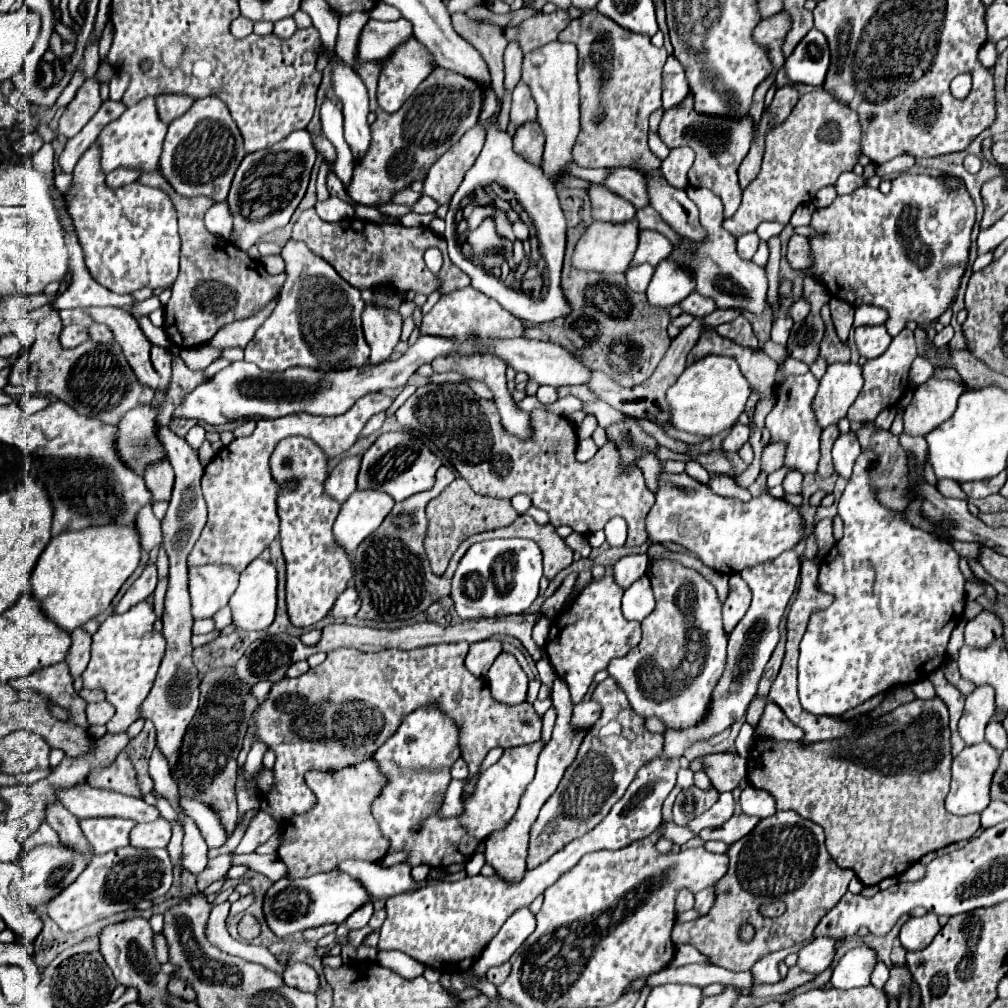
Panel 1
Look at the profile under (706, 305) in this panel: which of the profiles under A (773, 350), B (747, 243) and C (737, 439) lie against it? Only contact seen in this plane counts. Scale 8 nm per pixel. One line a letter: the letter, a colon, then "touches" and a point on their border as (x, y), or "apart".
A: apart
B: apart
C: apart

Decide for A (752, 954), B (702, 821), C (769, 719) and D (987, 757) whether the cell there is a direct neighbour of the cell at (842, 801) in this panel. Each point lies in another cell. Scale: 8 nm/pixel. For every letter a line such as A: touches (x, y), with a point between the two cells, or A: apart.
A: touches (824, 838)
B: apart
C: touches (777, 739)
D: touches (948, 793)

